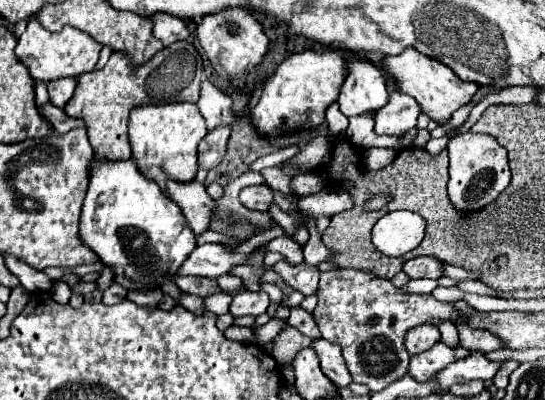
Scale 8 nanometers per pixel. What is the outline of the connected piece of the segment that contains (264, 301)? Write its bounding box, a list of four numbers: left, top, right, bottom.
[229,291,271,317]

